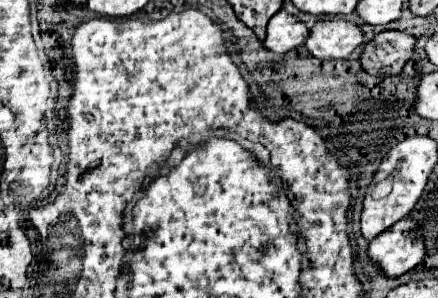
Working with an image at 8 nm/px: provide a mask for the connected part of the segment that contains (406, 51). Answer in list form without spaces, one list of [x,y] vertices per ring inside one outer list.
[[[382,31],[366,43],[360,63],[370,75],[398,75],[412,57],[414,45],[416,37],[404,31]]]

